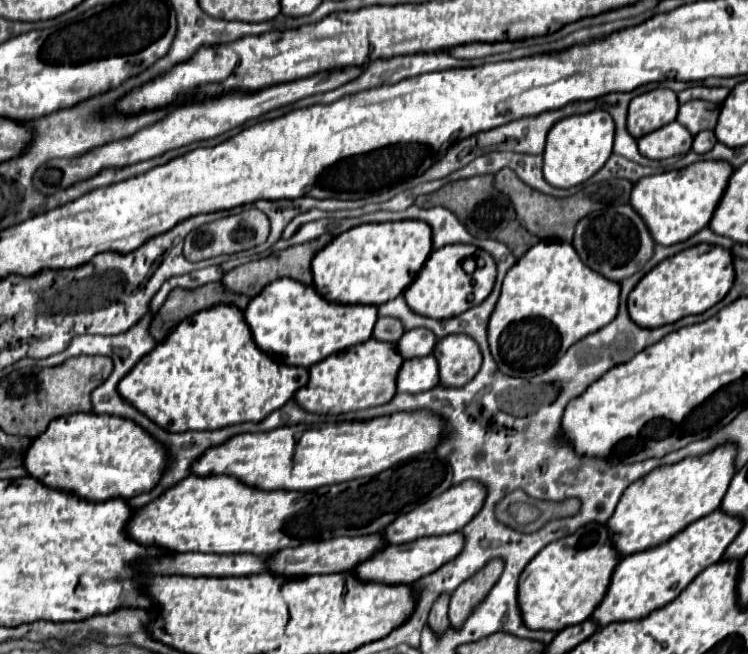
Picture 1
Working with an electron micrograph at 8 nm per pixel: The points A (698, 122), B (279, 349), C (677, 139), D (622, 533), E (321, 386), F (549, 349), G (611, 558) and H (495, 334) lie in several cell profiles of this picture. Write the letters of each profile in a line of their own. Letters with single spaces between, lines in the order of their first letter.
A
B
C
D
E
F H
G

